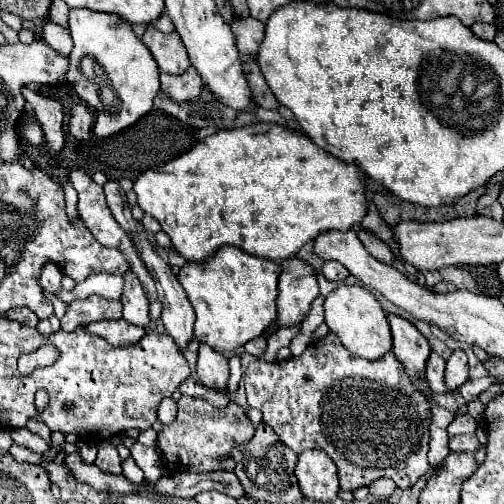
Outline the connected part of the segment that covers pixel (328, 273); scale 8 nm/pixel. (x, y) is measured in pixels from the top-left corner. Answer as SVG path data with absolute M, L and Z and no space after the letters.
M328 261L328 263L324 263L322 273L324 273L324 277L326 277L328 281L336 281L336 283L344 281L344 279L350 275L350 271L348 271L344 265L340 265L338 261Z

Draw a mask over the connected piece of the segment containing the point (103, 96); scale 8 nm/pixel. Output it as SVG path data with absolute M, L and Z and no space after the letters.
M70 9L68 21L74 39L68 81L82 101L96 107L94 135L114 135L152 109L154 97L160 91L158 65L148 47L132 31L132 25L120 21L120 17L112 13L106 15L90 9Z

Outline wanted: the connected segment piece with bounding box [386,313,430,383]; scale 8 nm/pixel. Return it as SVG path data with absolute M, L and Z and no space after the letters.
M390 313L386 317L388 317L390 329L392 329L392 339L394 339L392 351L402 361L412 383L416 383L416 377L420 373L424 375L424 363L430 355L428 339L410 321L406 321L398 315L390 315Z

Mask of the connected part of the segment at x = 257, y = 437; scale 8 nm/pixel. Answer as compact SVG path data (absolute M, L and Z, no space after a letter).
M260 423L256 427L254 437L232 451L232 459L236 461L234 473L240 477L240 483L244 485L250 497L266 501L284 501L284 503L298 503L304 499L298 487L298 479L294 475L296 453L276 437L274 429L268 423Z

